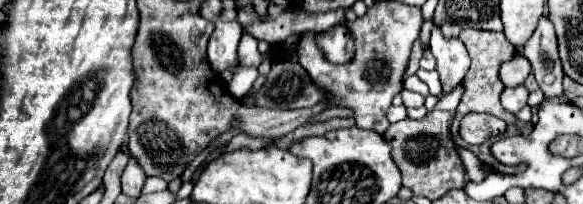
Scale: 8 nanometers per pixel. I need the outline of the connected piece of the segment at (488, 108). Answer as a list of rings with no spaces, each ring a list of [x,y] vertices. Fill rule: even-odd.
[[[462,30],[460,32],[460,40],[464,42],[464,46],[468,48],[470,52],[470,58],[472,58],[472,66],[464,78],[464,94],[462,94],[462,100],[460,100],[460,108],[454,116],[454,122],[452,122],[452,138],[458,146],[469,149],[472,151],[482,163],[493,166],[497,173],[514,175],[523,172],[527,168],[527,164],[520,164],[517,166],[506,166],[497,161],[490,153],[490,146],[494,141],[487,139],[482,145],[469,145],[460,138],[458,134],[458,128],[460,128],[460,120],[470,114],[470,112],[486,112],[486,114],[492,114],[492,116],[498,116],[502,118],[506,124],[508,124],[508,130],[506,130],[506,136],[528,136],[532,132],[532,124],[530,122],[518,122],[514,114],[502,110],[502,104],[500,104],[500,94],[504,90],[504,84],[498,76],[498,70],[500,70],[500,64],[506,62],[506,60],[512,60],[514,54],[516,54],[516,48],[508,42],[508,38],[504,36],[504,32],[490,32],[490,30]]]

